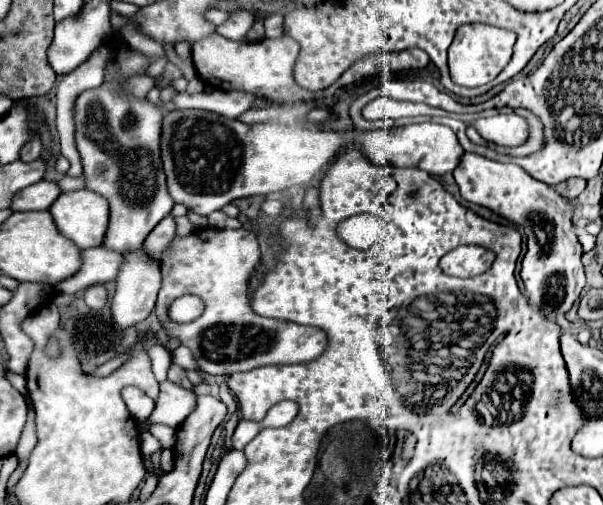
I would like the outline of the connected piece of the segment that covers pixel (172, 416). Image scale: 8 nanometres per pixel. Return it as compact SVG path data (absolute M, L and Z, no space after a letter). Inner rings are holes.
M167 379L161 383L161 395L155 401L155 411L149 419L153 423L163 423L167 427L179 427L195 407L197 395Z

